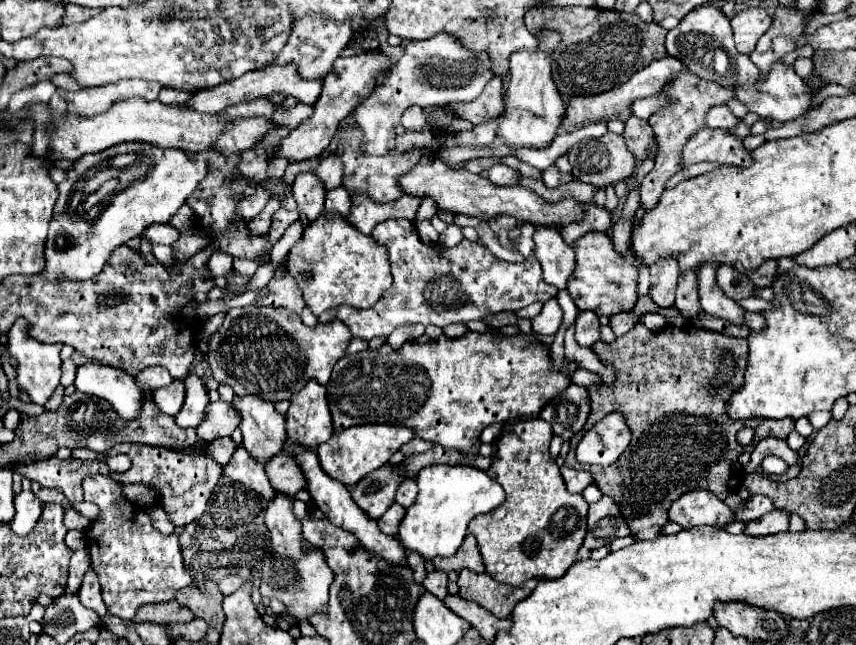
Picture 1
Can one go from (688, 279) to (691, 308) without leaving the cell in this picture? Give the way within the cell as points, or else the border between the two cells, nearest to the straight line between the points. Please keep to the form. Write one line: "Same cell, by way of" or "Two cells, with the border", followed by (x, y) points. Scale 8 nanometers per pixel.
Same cell, by way of (693, 294)

